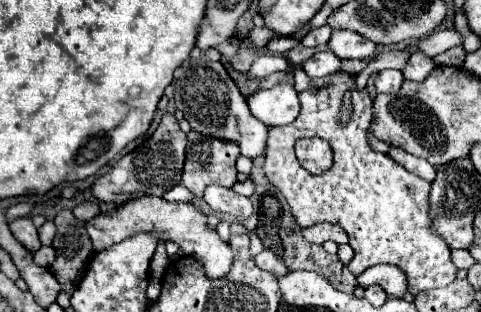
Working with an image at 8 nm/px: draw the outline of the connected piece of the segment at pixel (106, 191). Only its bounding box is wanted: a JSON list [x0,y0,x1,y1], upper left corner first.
[92,114,186,204]

